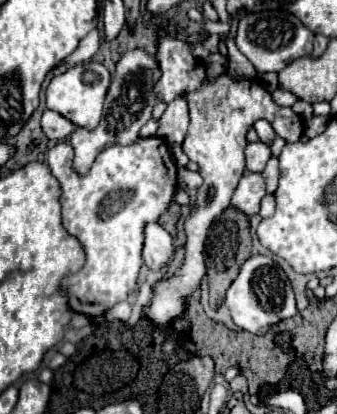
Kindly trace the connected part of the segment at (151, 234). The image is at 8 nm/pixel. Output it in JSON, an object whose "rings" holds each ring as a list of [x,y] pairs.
{"rings":[[[150,222],[144,226],[144,264],[152,270],[162,268],[172,256],[172,236],[158,224]]]}

